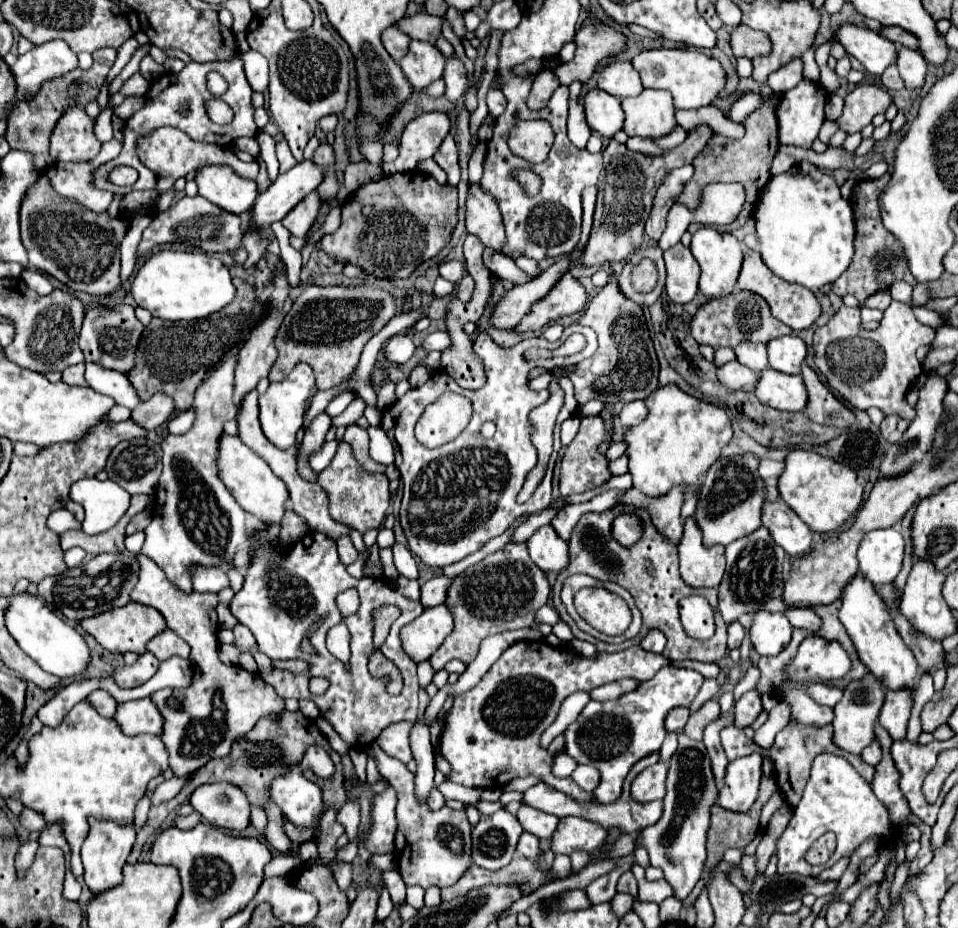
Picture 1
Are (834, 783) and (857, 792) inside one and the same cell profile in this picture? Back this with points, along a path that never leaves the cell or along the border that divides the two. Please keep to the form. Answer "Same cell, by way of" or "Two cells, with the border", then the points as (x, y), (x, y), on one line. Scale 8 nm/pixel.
Same cell, by way of (845, 789)

